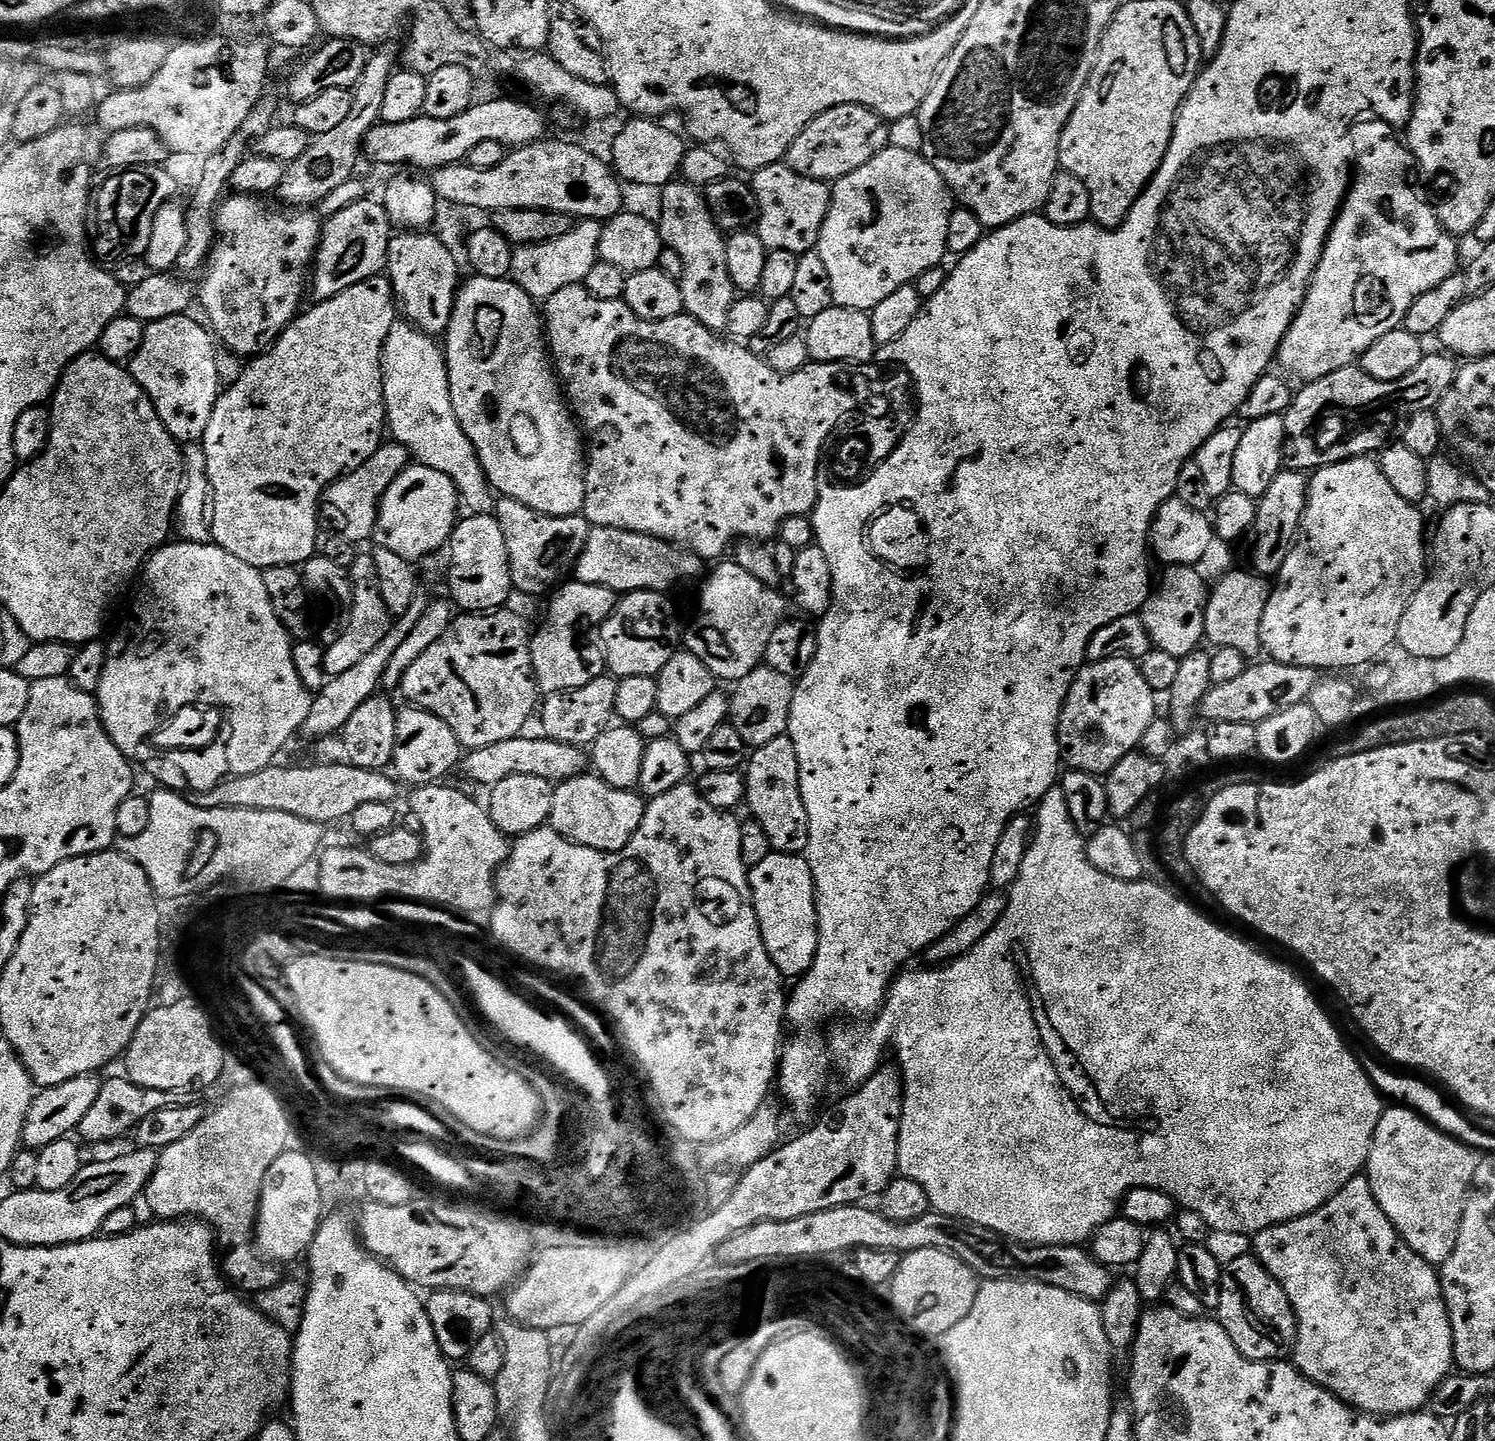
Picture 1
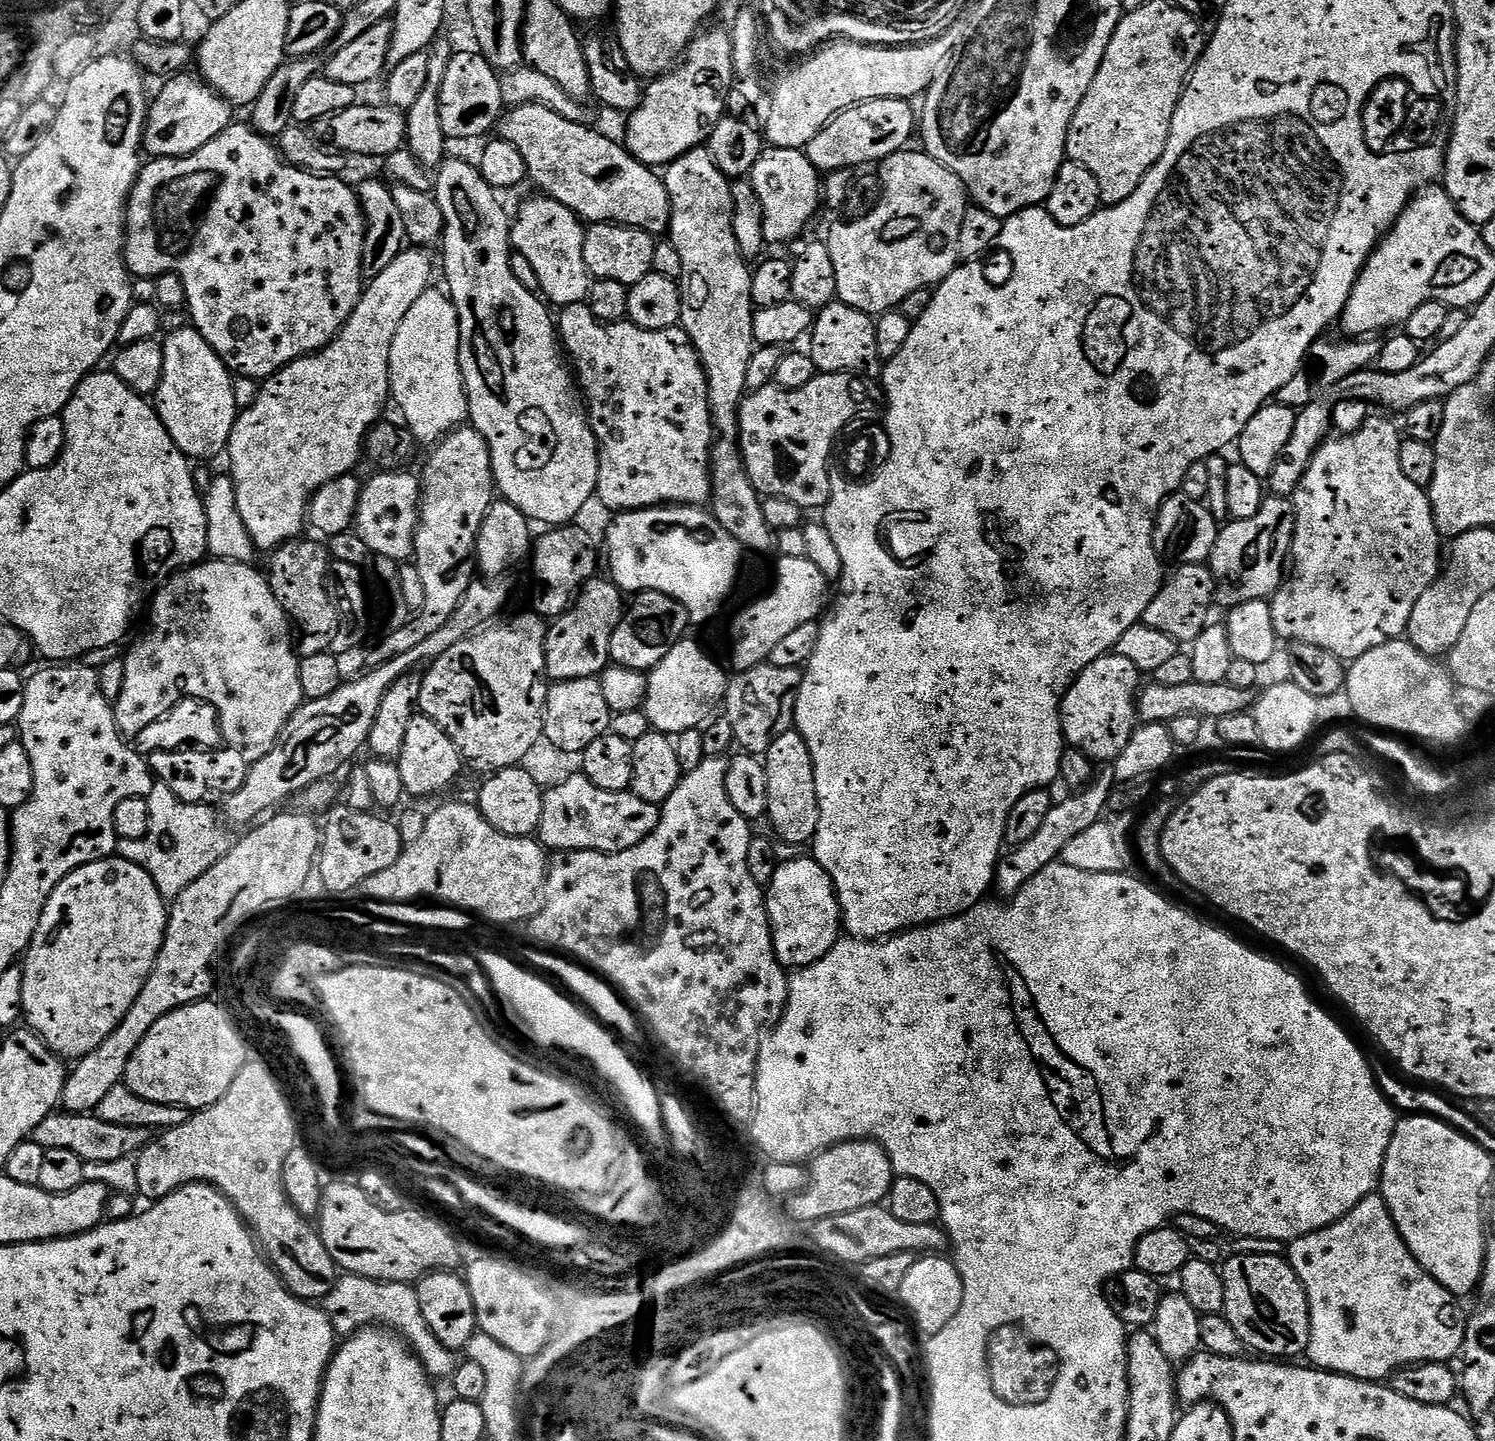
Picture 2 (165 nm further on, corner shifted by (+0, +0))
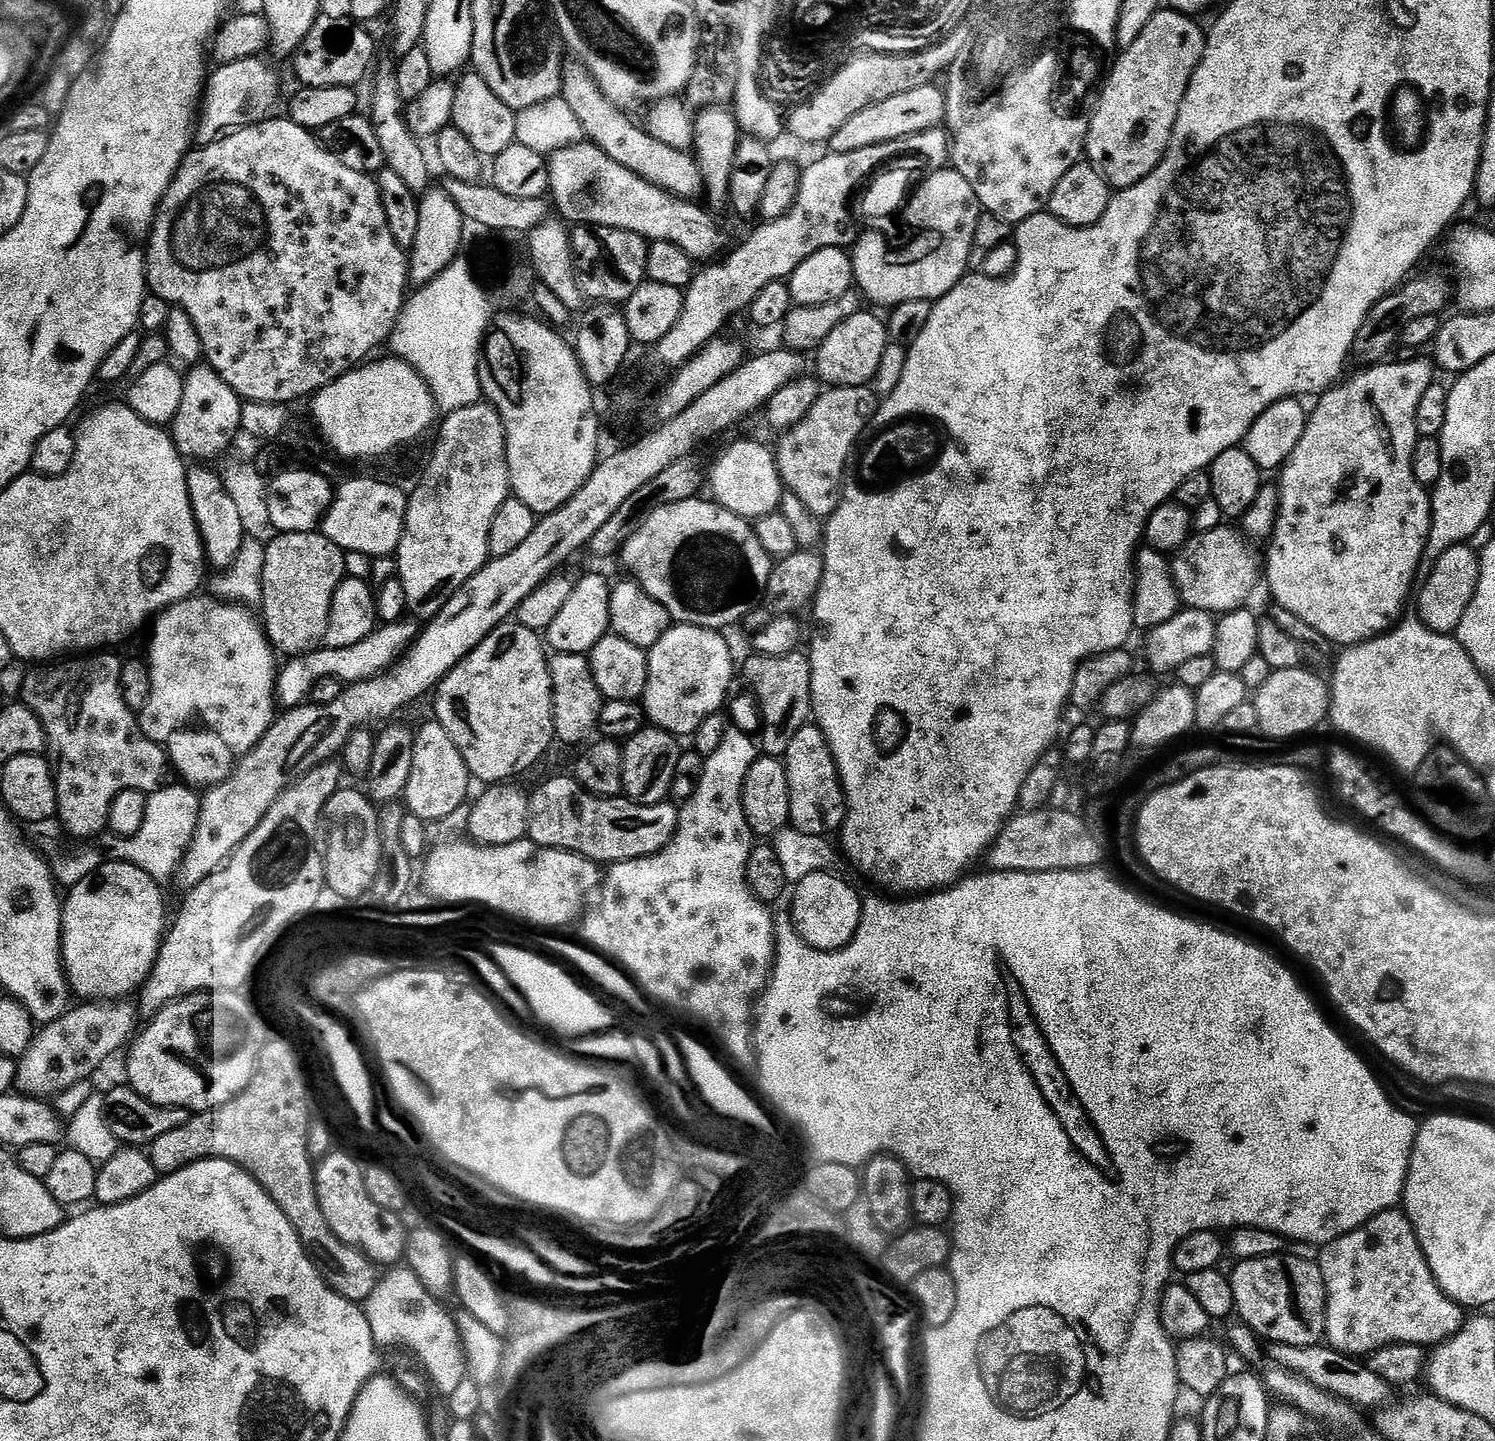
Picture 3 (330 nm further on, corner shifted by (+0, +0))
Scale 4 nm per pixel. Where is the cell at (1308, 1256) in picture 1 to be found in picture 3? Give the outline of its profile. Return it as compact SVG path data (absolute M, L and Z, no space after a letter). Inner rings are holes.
M1403 1211L1378 1214L1358 1230L1323 1245L1318 1252L1318 1263L1328 1295L1324 1335L1336 1352L1353 1358L1364 1358L1391 1344L1435 1346L1458 1334L1465 1322L1465 1309L1455 1304L1438 1286L1422 1254L1422 1246L1414 1234L1412 1224Z

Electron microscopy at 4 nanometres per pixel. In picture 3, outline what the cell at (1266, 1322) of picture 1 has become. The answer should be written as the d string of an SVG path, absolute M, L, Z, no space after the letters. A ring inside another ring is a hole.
M1287 1254L1241 1260L1237 1263L1231 1281L1236 1303L1235 1315L1241 1316L1244 1319L1241 1321L1251 1328L1259 1339L1261 1336L1262 1339L1268 1340L1269 1345L1285 1344L1299 1348L1309 1348L1320 1344L1325 1339L1324 1319L1326 1318L1328 1295L1322 1278L1322 1270L1316 1260L1303 1260Z

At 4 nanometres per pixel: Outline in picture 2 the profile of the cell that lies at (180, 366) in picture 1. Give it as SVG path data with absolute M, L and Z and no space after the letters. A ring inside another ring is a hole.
M183 326L168 338L163 343L162 378L154 393L160 421L188 459L204 462L206 458L221 457L240 413L234 398L233 375L195 327Z

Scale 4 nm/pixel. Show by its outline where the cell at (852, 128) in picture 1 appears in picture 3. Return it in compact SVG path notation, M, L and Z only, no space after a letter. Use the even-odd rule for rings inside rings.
M935 83L918 86L906 94L894 94L882 102L858 110L826 141L827 147L838 154L850 154L850 150L866 150L866 146L878 146L891 140L901 140L907 136L917 136L920 132L929 132L931 128L940 128L944 124L944 94Z

